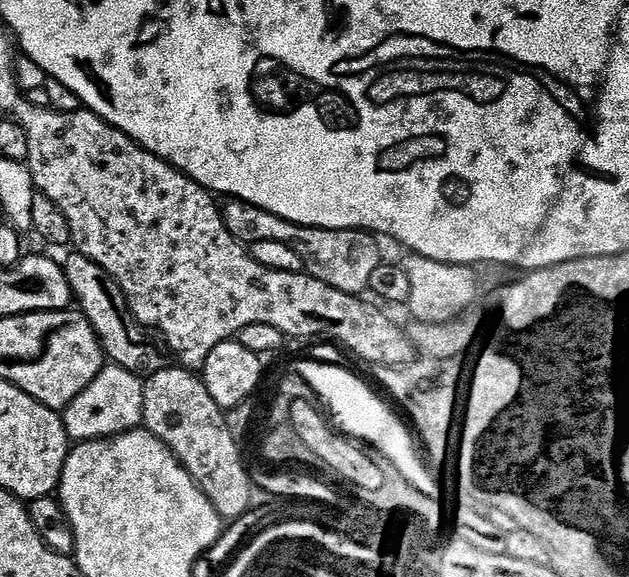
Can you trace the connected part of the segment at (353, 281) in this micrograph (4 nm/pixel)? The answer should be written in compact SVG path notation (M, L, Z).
M229 198L222 210L226 229L230 229L239 243L251 245L258 241L282 241L282 245L290 245L290 249L294 249L294 253L302 257L307 274L347 295L359 296L367 292L370 277L374 277L374 269L381 265L380 247L376 244L378 239L373 232L303 227L241 199Z

